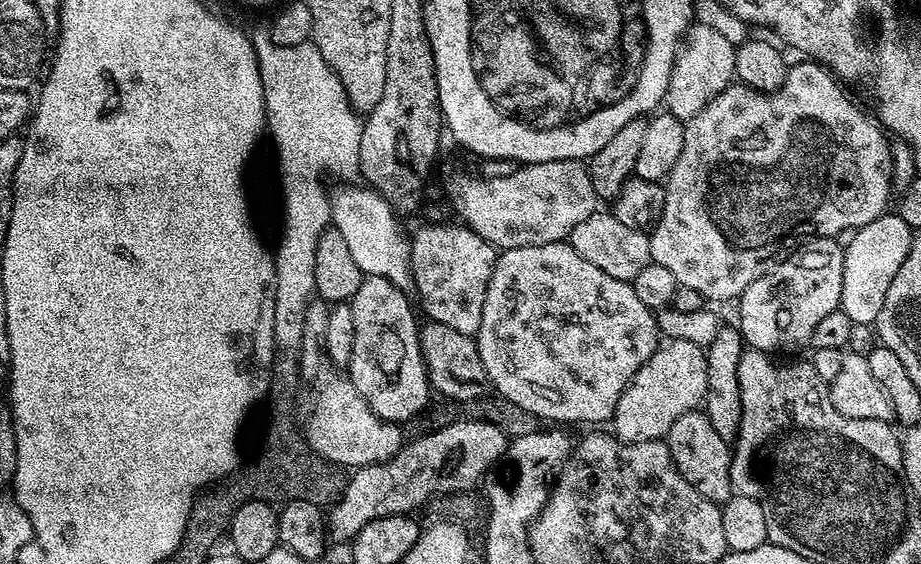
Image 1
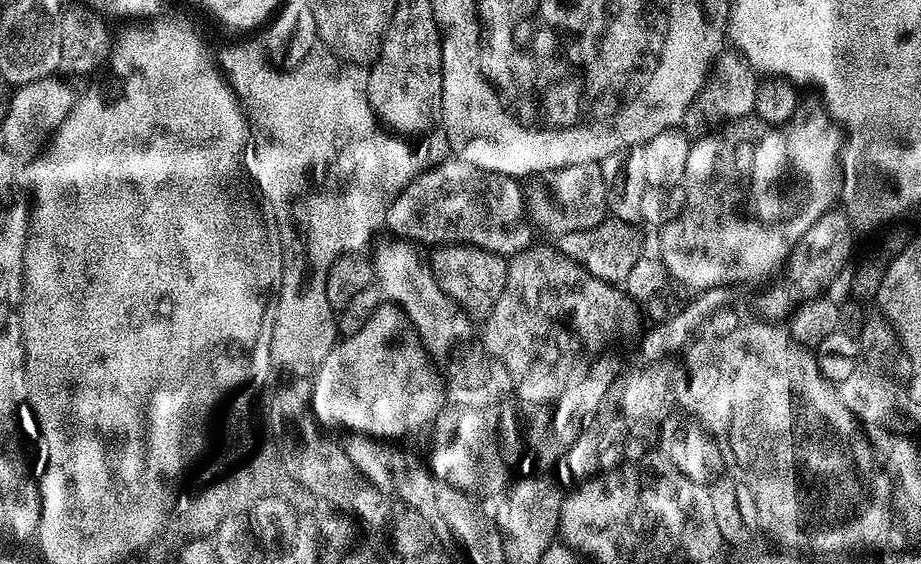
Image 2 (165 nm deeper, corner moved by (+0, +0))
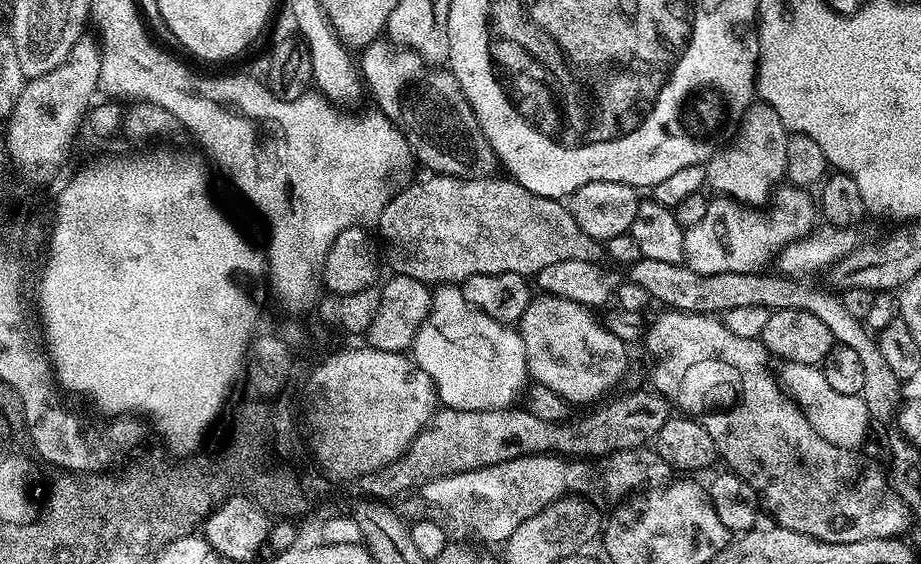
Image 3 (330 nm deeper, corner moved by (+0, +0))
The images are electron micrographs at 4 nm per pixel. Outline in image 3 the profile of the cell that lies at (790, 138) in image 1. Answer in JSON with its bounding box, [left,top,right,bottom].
[683,186,818,274]

